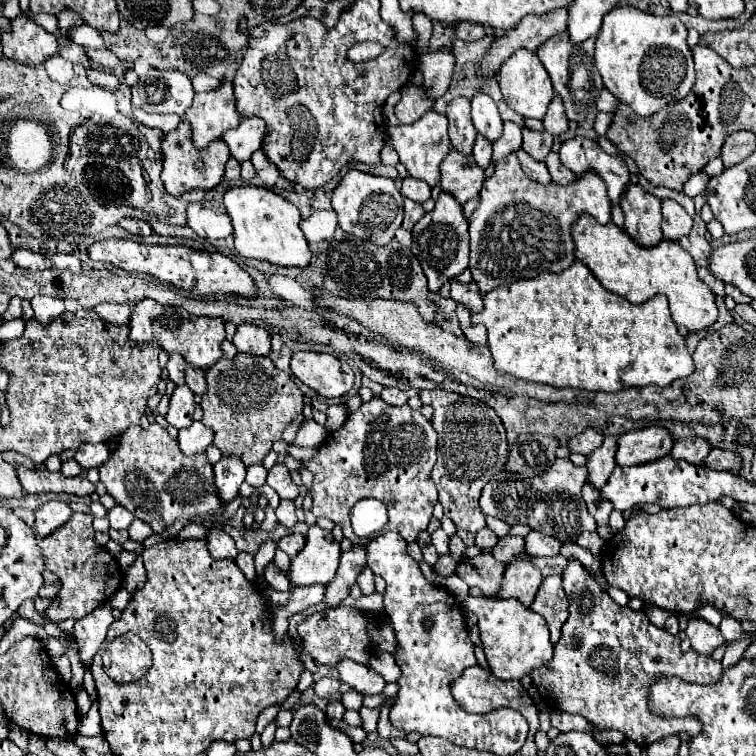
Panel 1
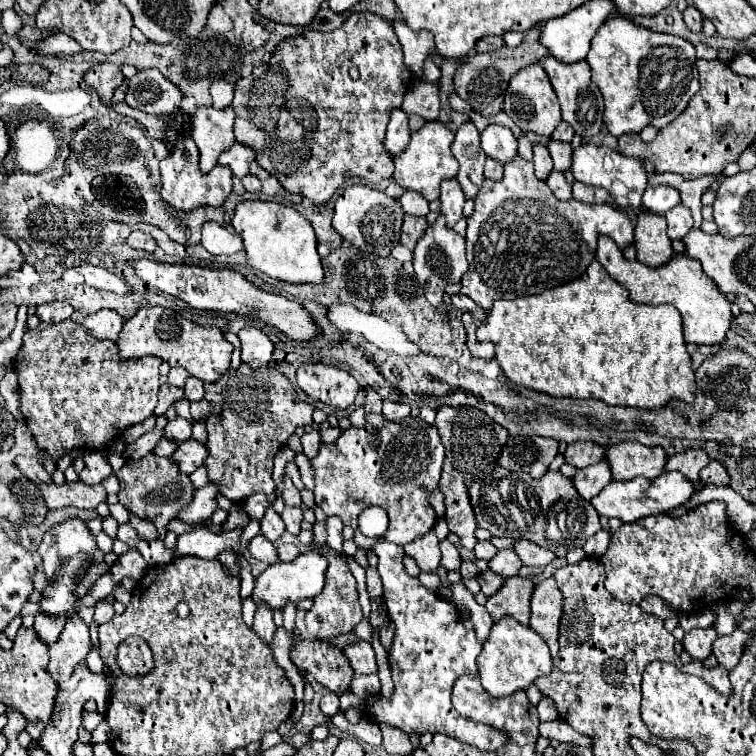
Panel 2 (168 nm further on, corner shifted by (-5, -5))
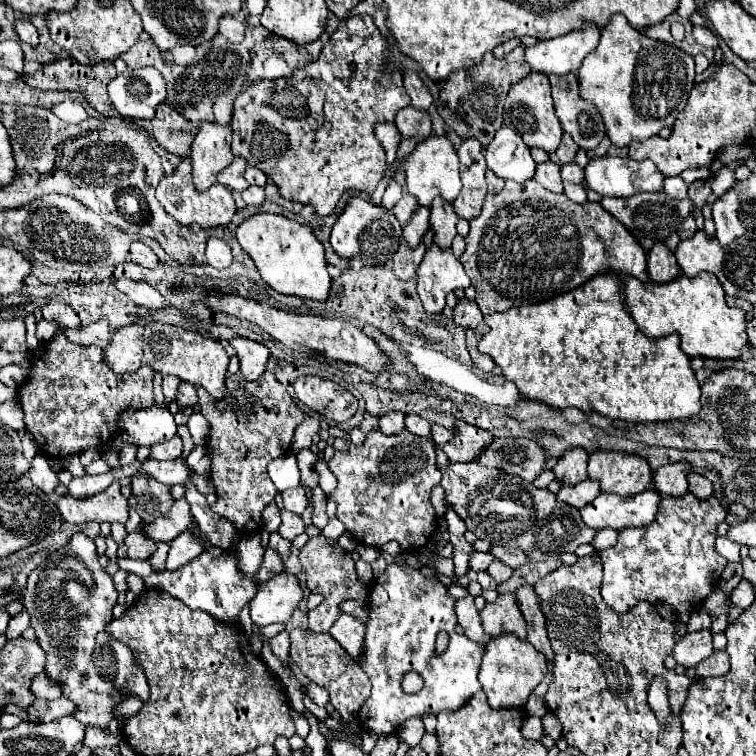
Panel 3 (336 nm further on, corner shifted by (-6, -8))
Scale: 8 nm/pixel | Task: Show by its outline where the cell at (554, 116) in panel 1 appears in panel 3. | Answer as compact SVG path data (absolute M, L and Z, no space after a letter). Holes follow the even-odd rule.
M564 133L564 135L562 135L562 141L560 141L558 149L556 149L556 155L558 155L560 163L570 163L570 161L574 161L576 151L578 151L578 145L574 145L574 139L572 139L568 133Z

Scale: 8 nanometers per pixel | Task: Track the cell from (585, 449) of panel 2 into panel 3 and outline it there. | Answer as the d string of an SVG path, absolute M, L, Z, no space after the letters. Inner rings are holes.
M574 447L560 457L558 465L552 471L566 485L574 485L586 479L586 461L588 461L588 451L582 447Z

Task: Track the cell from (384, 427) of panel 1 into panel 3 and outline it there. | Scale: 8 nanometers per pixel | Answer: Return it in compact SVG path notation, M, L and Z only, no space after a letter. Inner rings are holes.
M376 429L360 447L348 445L348 449L336 451L328 469L338 479L338 487L328 499L338 505L336 517L356 541L370 547L398 541L404 551L416 551L434 537L438 519L428 501L430 489L440 483L434 441L406 429L396 435L382 435Z

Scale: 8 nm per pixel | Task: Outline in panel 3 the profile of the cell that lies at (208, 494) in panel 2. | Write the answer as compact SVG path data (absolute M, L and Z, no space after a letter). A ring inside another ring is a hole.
M178 499L178 501L174 501L172 509L166 515L144 525L144 533L154 541L170 543L174 537L188 531L192 521L194 521L194 517L192 517L190 503L186 499Z

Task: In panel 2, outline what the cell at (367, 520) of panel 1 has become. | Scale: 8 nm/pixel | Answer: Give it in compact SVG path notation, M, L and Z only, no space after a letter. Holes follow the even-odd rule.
M369 508L359 516L359 528L365 536L381 538L373 546L379 556L379 576L383 580L383 602L387 606L387 616L395 624L393 644L389 648L389 666L393 676L393 696L383 698L381 694L373 694L365 700L365 712L371 720L383 724L391 724L395 728L409 732L443 732L457 740L469 742L477 748L495 750L497 746L505 746L507 738L503 732L477 724L463 718L451 704L451 690L459 676L475 676L478 674L477 656L481 654L483 642L477 640L474 630L465 630L457 608L441 598L437 592L427 590L419 578L413 578L403 568L403 546L383 540L383 530L387 530L387 516L381 508Z

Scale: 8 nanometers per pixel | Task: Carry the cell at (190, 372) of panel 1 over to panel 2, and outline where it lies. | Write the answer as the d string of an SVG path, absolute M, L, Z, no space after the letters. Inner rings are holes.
M189 376L187 378L187 386L183 388L183 392L185 392L185 398L189 402L197 402L197 400L203 398L203 382L197 380L197 378L193 378L193 376Z

